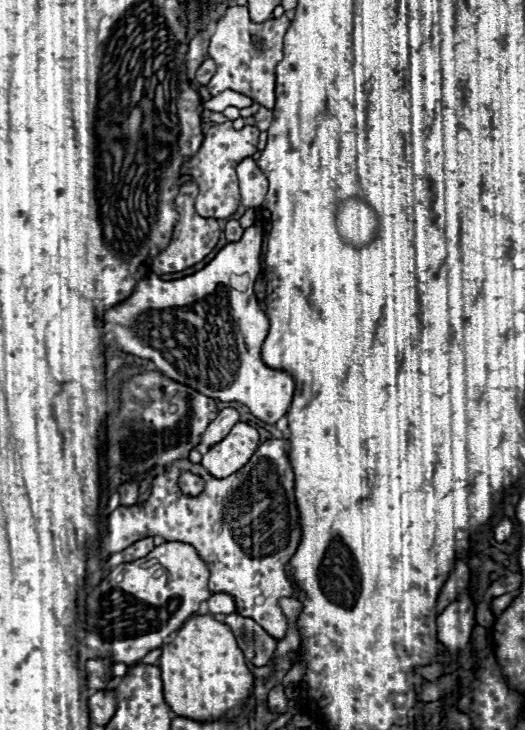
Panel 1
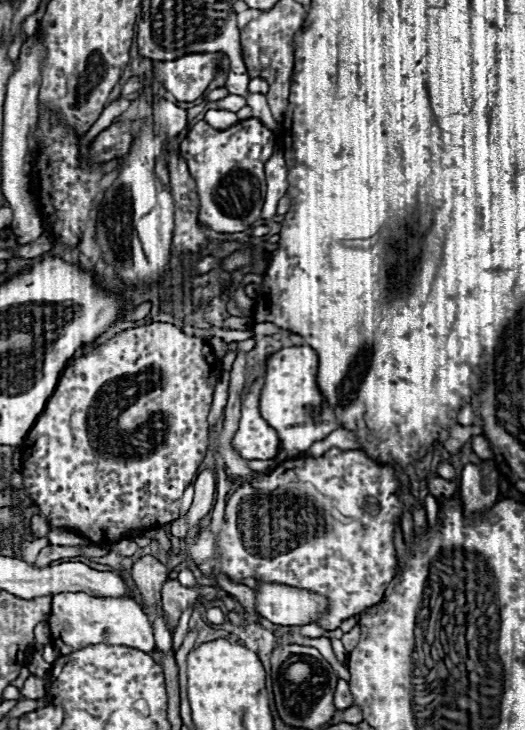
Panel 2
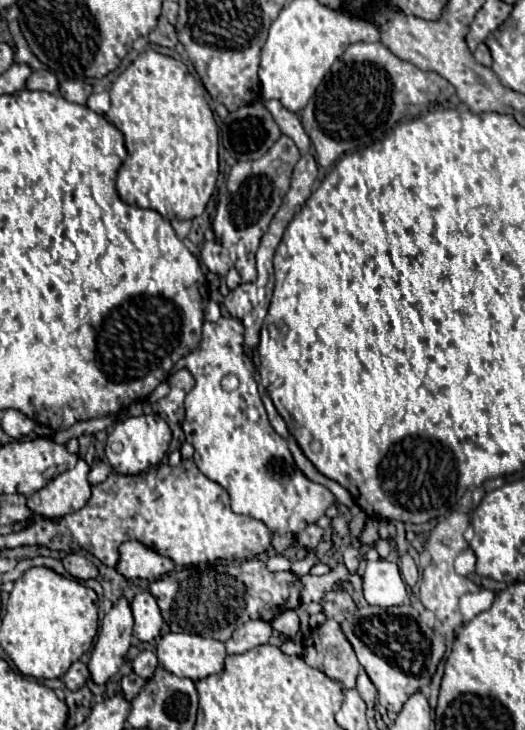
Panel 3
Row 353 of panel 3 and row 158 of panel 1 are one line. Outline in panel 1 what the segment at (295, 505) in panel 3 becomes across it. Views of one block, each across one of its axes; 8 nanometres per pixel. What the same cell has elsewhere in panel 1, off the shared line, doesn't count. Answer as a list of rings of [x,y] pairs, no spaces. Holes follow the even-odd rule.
[[[232,122],[218,124],[210,128],[204,136],[204,142],[196,156],[192,156],[184,166],[182,174],[196,178],[200,192],[196,196],[196,212],[204,218],[230,218],[238,204],[240,204],[240,192],[238,192],[238,178],[236,178],[236,166],[258,152],[258,134],[260,130],[256,126],[244,126],[242,130],[234,130]]]

